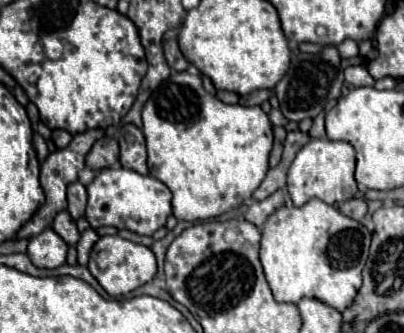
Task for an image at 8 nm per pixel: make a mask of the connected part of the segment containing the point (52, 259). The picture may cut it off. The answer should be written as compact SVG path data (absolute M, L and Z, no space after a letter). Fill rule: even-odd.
M45 229L43 233L31 237L29 241L29 257L35 267L45 267L45 269L55 269L65 263L69 245L55 235L53 229Z

